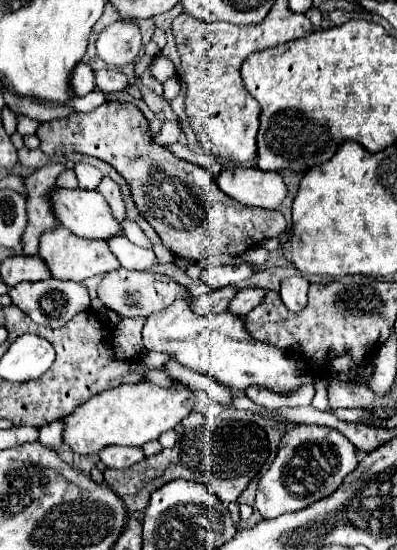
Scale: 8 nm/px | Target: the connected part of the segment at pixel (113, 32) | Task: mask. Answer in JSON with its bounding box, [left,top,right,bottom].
[96,21,140,67]

